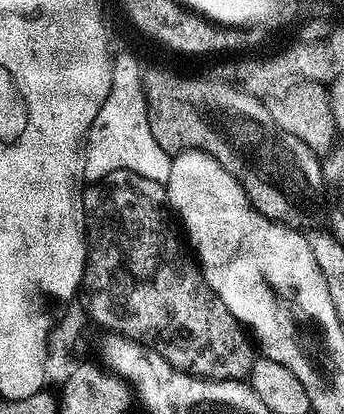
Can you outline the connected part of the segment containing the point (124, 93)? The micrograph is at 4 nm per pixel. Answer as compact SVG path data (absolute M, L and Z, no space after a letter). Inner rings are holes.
M119 53L112 58L110 95L106 95L106 103L102 103L102 111L98 111L88 132L84 150L84 180L88 183L103 181L114 171L125 169L146 175L146 179L167 183L172 157L162 151L162 147L158 147L158 139L154 139L154 131L150 131L148 99L144 95L141 73L142 62L132 53Z

